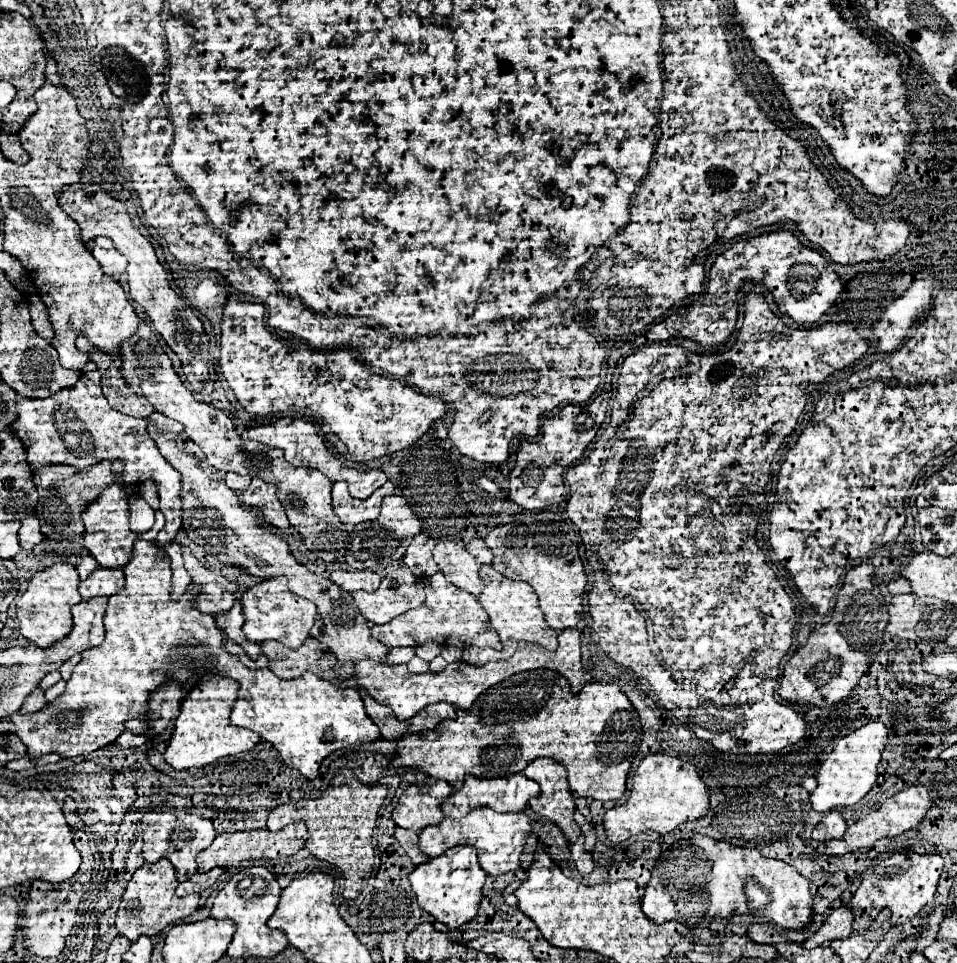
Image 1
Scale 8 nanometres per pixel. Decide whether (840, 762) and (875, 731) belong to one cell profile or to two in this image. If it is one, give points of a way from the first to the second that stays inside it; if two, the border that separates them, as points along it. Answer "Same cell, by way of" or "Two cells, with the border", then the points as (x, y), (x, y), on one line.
Same cell, by way of (857, 749)

